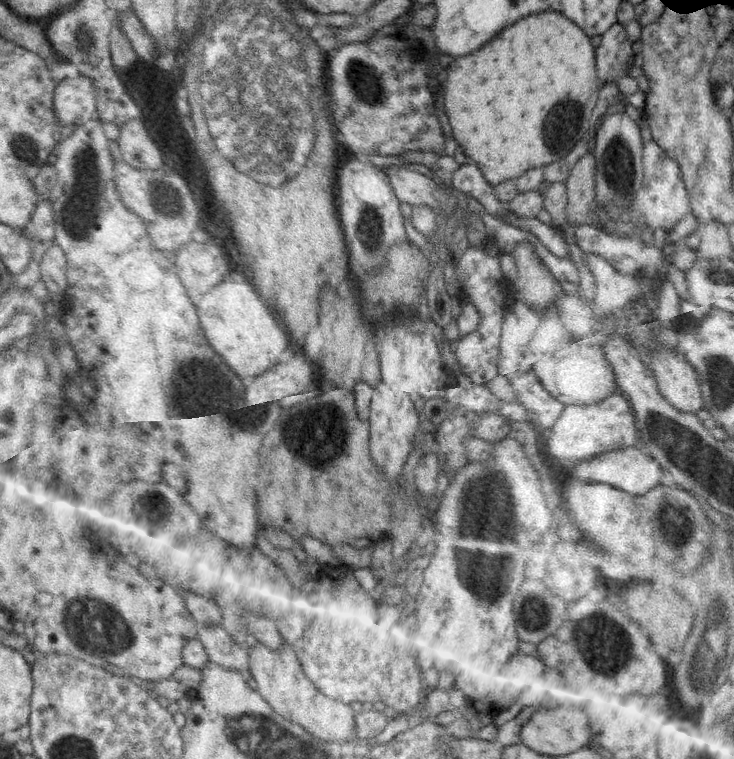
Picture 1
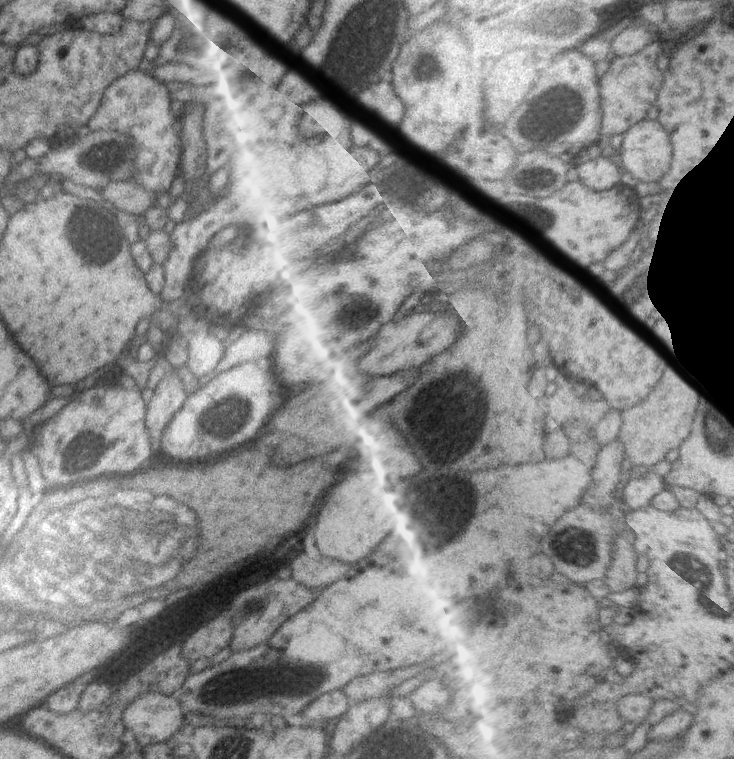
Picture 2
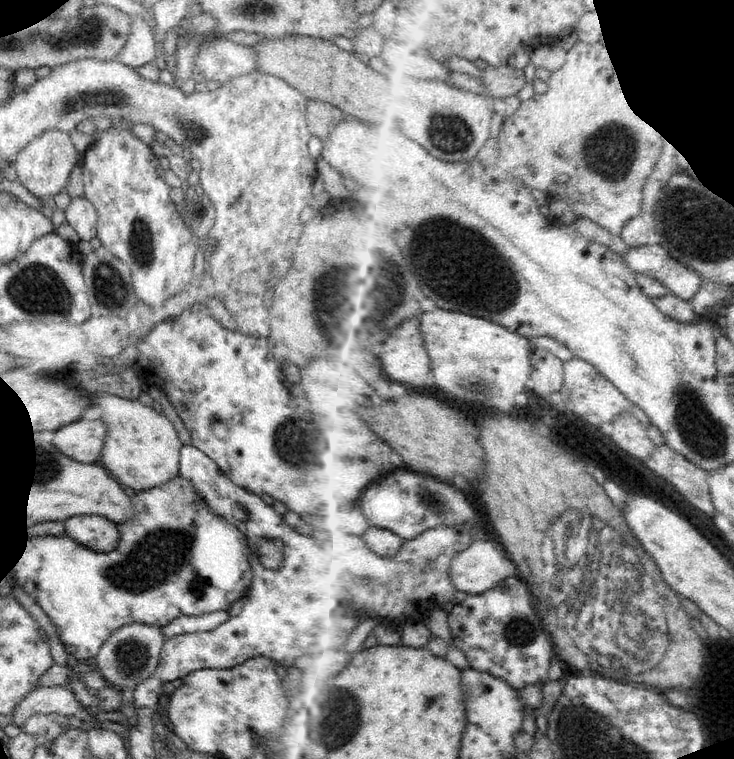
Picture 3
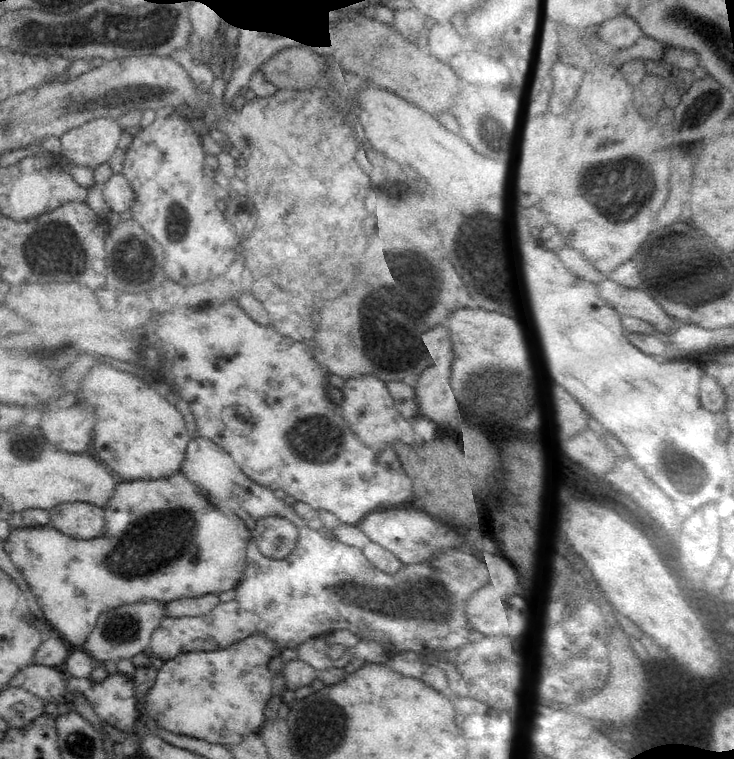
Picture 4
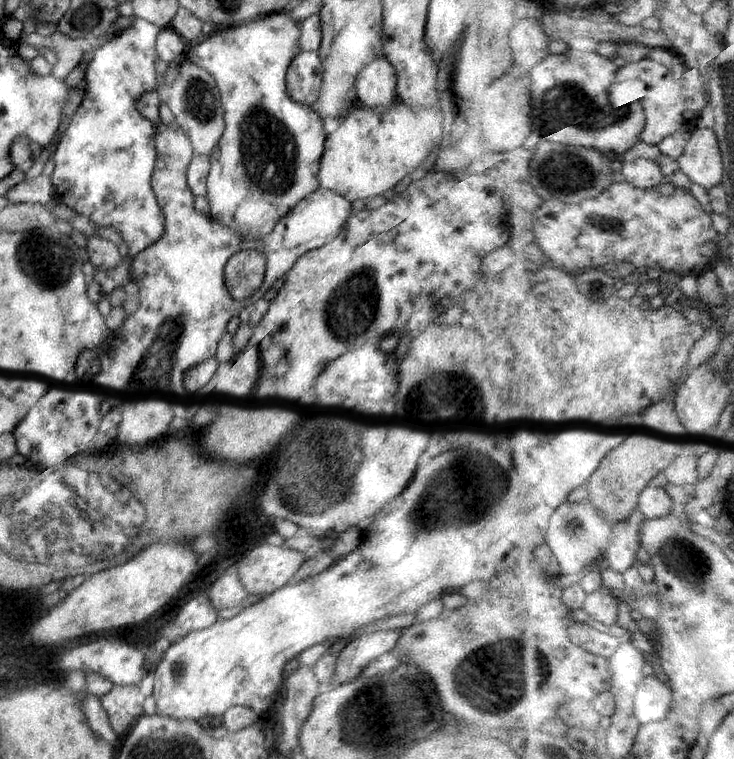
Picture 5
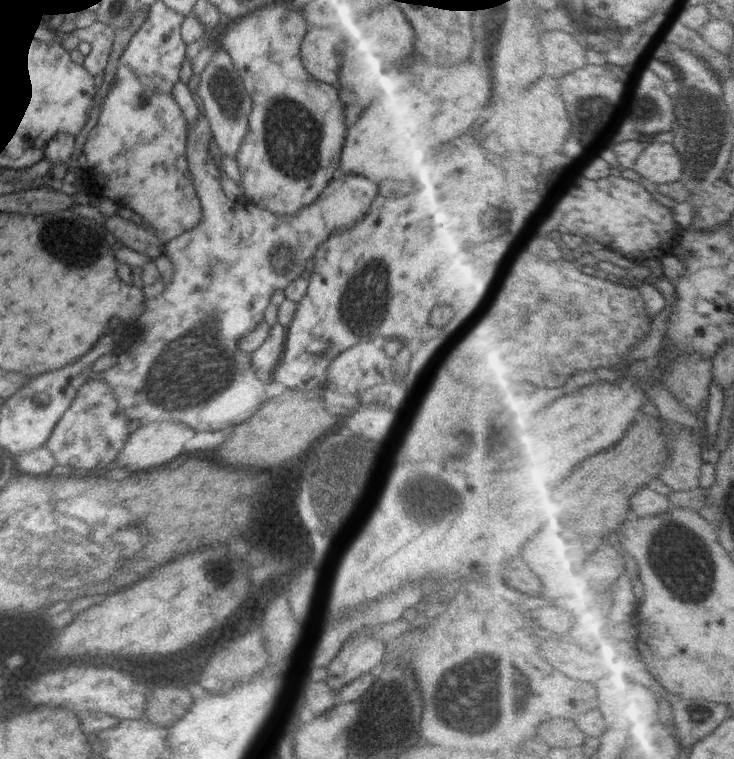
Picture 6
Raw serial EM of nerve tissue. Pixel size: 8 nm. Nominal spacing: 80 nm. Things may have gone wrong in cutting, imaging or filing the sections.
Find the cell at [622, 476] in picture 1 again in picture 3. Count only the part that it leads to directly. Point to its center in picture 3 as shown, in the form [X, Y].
[81, 441]

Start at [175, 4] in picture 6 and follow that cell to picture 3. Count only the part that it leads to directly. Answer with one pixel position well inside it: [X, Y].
[56, 700]

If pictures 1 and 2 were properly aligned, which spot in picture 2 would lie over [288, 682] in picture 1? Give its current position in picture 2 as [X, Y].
[664, 409]

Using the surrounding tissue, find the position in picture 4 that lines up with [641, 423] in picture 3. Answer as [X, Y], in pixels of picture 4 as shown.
[611, 448]

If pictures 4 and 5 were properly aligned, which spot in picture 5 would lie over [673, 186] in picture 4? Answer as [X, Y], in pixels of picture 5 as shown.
[482, 724]

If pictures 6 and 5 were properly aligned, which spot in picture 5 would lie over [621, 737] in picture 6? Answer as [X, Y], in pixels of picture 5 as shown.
[629, 714]

